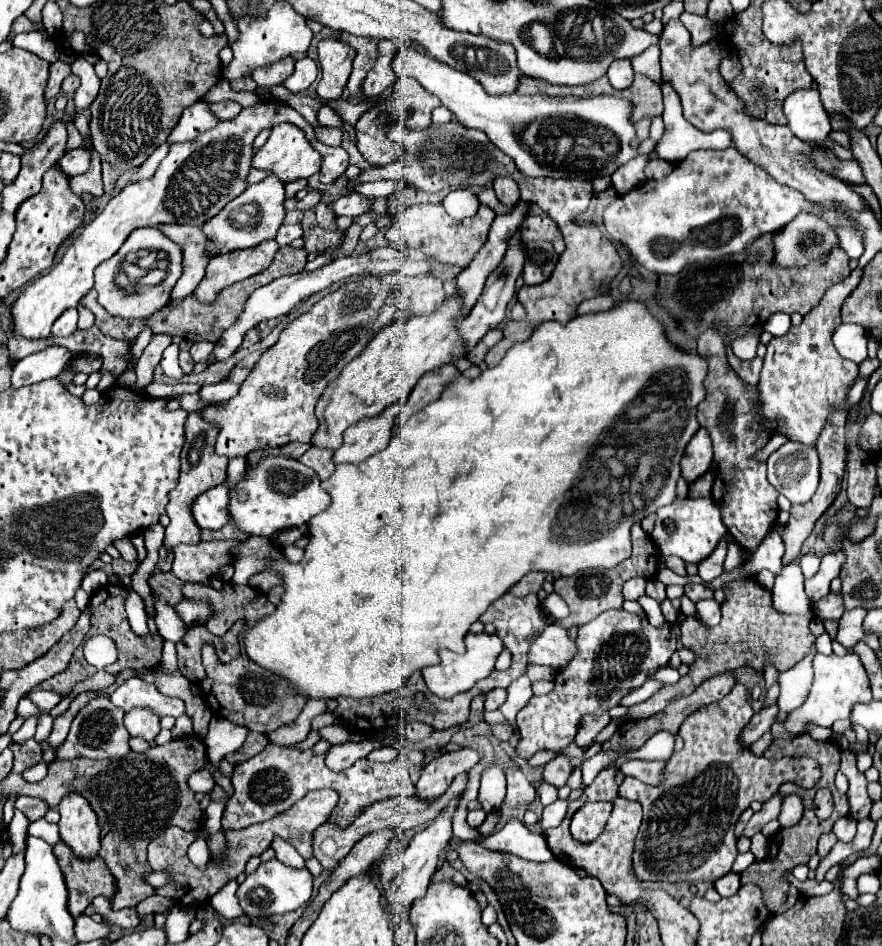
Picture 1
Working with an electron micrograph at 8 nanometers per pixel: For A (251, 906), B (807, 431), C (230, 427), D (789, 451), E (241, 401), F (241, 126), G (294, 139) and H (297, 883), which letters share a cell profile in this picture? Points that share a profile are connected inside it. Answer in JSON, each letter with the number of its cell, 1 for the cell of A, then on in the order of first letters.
{"A":1,"B":2,"C":3,"D":4,"E":3,"F":5,"G":6,"H":1}

